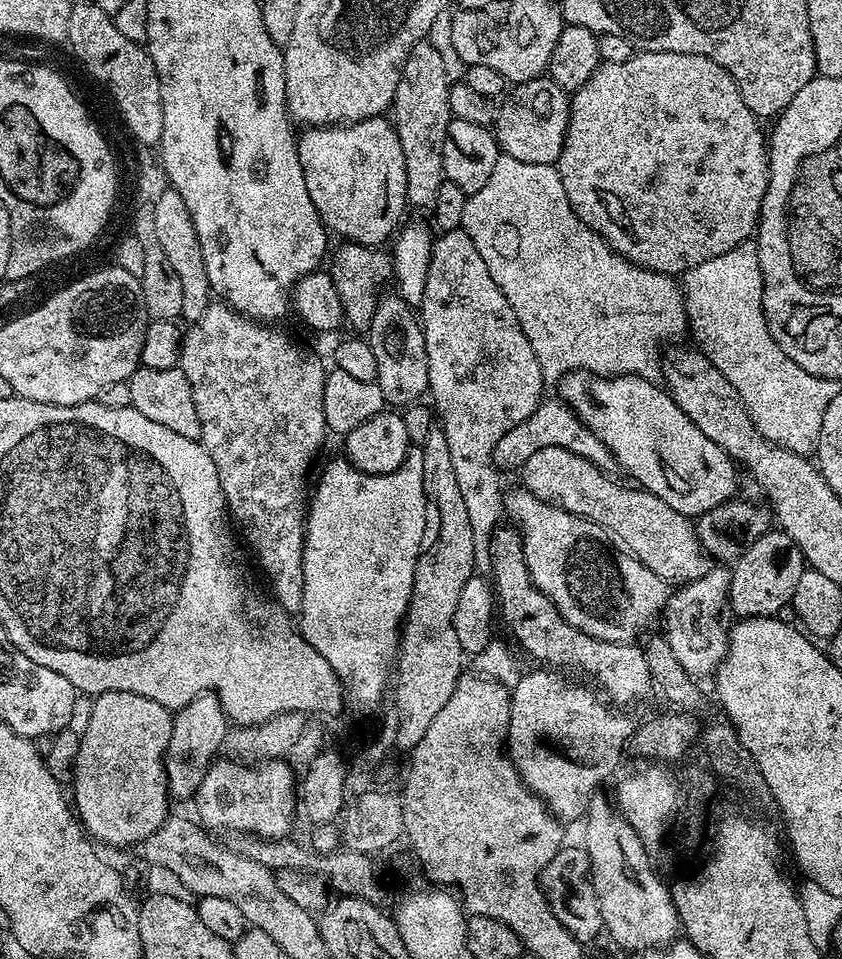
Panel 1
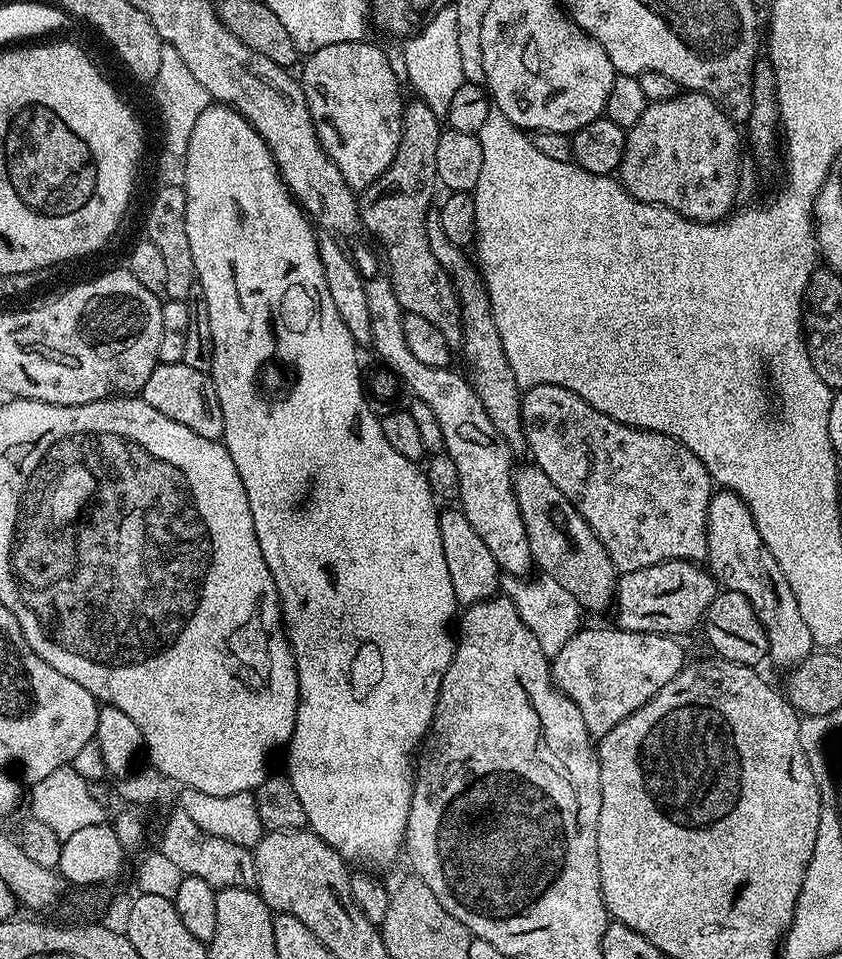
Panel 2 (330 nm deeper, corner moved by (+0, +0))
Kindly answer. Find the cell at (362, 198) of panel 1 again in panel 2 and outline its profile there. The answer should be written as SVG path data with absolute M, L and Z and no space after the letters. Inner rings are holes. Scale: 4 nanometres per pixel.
M362 39L322 46L322 50L307 53L305 60L308 61L298 72L318 142L324 147L324 153L340 167L340 173L353 190L368 188L387 170L390 162L394 162L394 154L398 154L398 142L402 138L405 101L400 100L401 77L394 74L388 61L389 53L368 43L367 39Z

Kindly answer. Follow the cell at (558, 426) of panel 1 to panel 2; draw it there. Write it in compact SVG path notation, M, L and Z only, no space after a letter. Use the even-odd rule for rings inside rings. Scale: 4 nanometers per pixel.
M543 384L527 389L520 398L520 417L524 423L524 442L527 451L529 453L532 451L531 459L543 470L546 478L550 478L550 482L554 482L554 486L558 486L558 490L562 490L562 494L566 494L566 498L575 503L582 518L586 518L586 522L594 530L594 534L598 534L602 546L606 546L610 558L621 573L641 570L642 567L654 566L655 563L664 563L672 559L707 561L708 507L712 501L714 481L706 470L706 466L685 444L661 432L626 426L622 422L594 410L594 406L590 406L590 402L586 402L581 396L574 394L574 390L566 390L562 386L554 386L553 384Z

